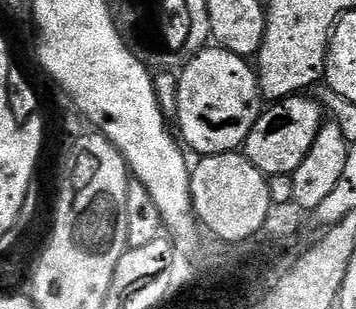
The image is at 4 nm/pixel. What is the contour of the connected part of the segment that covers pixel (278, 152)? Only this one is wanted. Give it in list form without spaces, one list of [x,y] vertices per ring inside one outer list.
[[[292,96],[272,101],[253,124],[245,143],[245,157],[263,174],[292,175],[301,160],[309,156],[309,148],[313,148],[313,140],[317,140],[317,132],[323,126],[325,115],[313,99],[305,97],[309,96]]]

